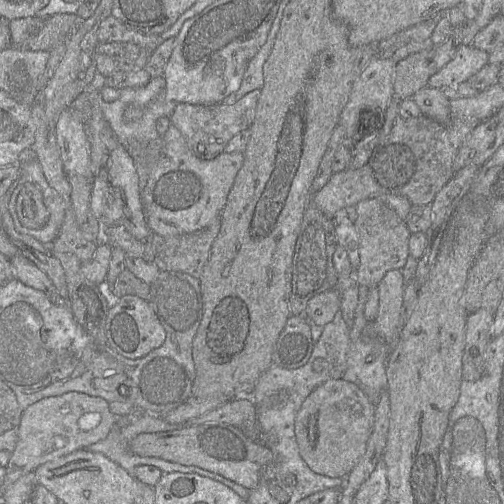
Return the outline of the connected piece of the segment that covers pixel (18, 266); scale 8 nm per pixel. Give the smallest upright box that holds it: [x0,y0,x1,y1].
[10,255,67,305]

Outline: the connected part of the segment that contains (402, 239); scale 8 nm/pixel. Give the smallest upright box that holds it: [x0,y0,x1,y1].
[353,196,411,287]

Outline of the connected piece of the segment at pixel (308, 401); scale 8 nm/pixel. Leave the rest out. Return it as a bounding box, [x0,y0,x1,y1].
[295,379,375,478]

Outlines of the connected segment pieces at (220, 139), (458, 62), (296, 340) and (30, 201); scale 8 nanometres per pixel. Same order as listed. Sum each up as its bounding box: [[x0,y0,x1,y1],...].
[[170,91,260,160],[428,44,489,87],[273,314,315,369],[15,183,48,229]]

